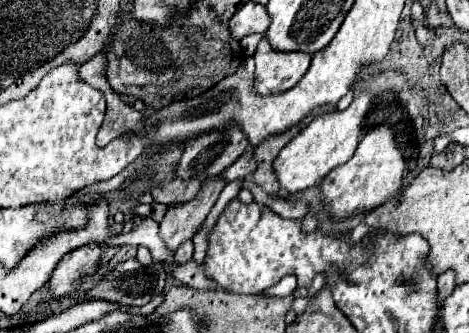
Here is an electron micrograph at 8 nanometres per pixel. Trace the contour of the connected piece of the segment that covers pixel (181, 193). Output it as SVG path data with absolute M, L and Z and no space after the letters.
M174 178L166 185L153 186L150 191L155 201L171 206L194 199L202 186L200 180Z

